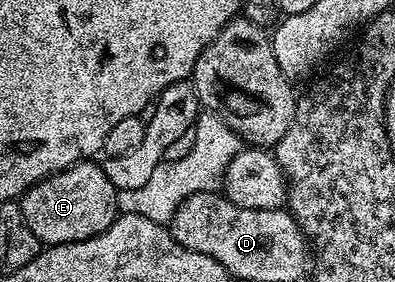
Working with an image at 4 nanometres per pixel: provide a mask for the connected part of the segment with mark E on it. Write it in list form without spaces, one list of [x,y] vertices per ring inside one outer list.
[[[93,159],[82,160],[79,164],[68,166],[64,171],[44,177],[39,184],[34,184],[20,198],[24,210],[24,222],[32,229],[32,234],[42,241],[43,245],[67,244],[77,240],[87,240],[112,226],[112,222],[120,215],[118,210],[118,189],[108,182],[108,174],[104,174],[101,163]]]

